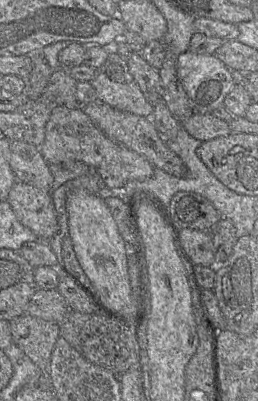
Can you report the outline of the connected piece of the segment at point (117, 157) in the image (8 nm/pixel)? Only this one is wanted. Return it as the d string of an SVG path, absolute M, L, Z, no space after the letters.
M53 105L39 150L48 164L83 162L93 166L109 188L121 188L130 181L144 181L154 172L154 167L146 158L109 139L82 108Z

